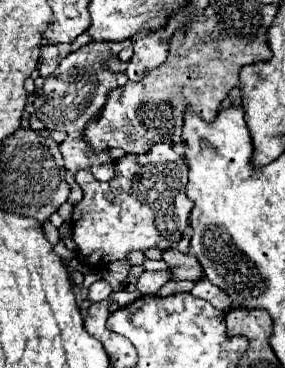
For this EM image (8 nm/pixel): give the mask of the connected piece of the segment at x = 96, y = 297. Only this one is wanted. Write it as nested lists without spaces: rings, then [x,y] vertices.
[[[99,280],[99,282],[91,284],[87,298],[89,298],[91,304],[97,304],[97,302],[101,302],[101,300],[107,300],[107,298],[111,296],[111,292],[113,292],[111,286],[109,286],[105,280]]]

